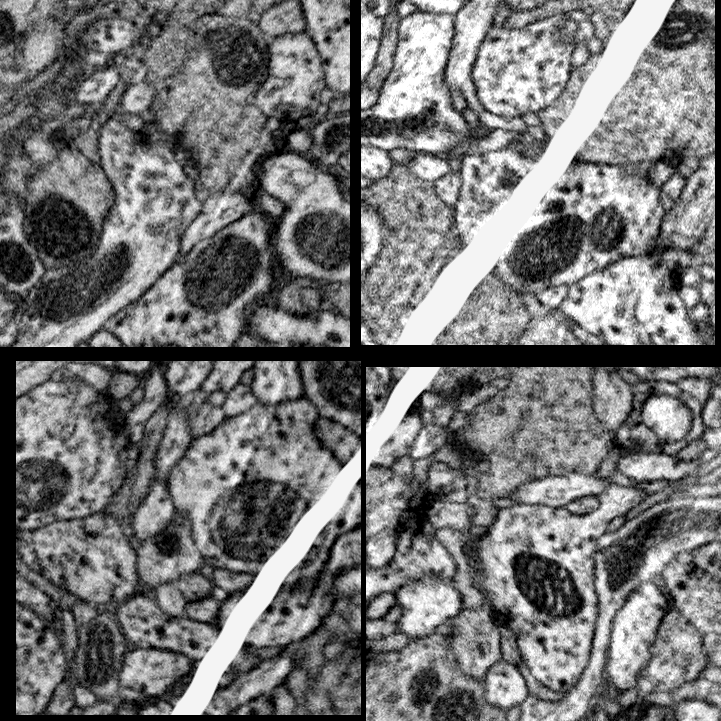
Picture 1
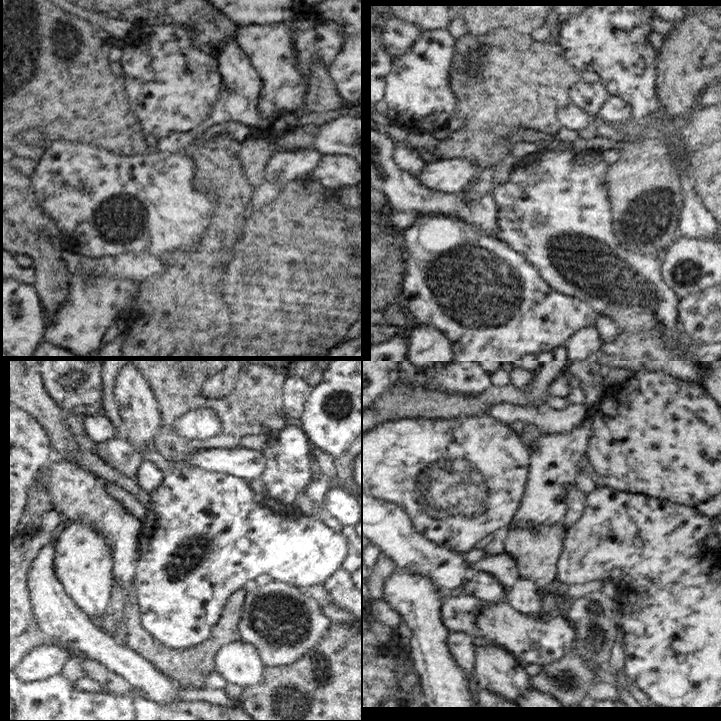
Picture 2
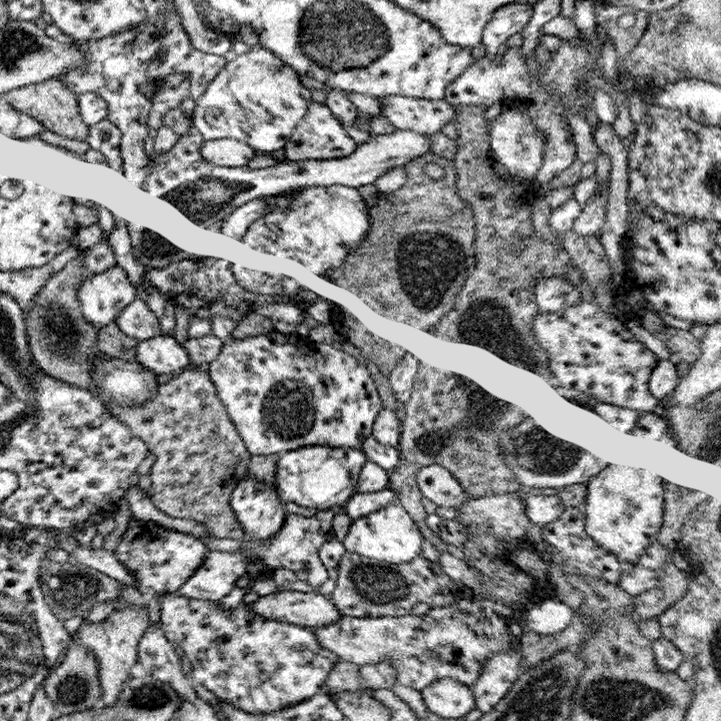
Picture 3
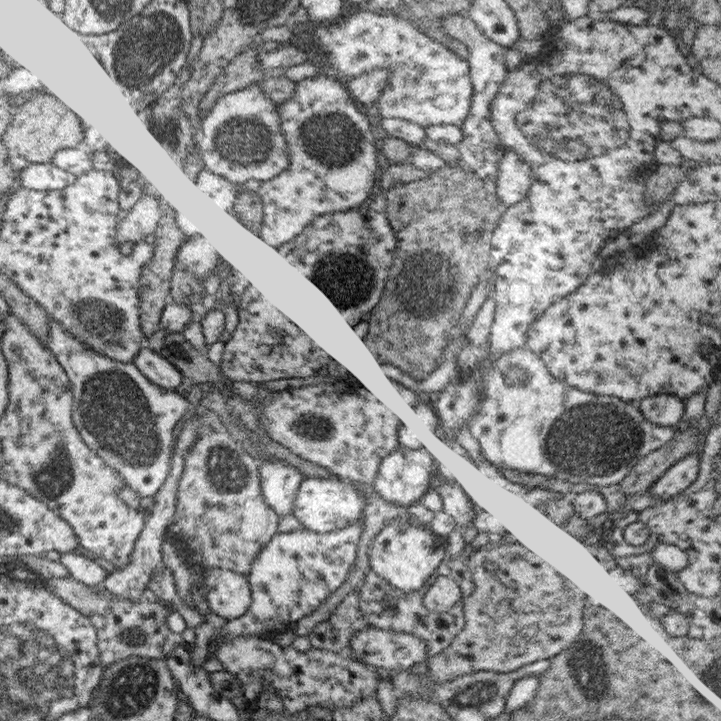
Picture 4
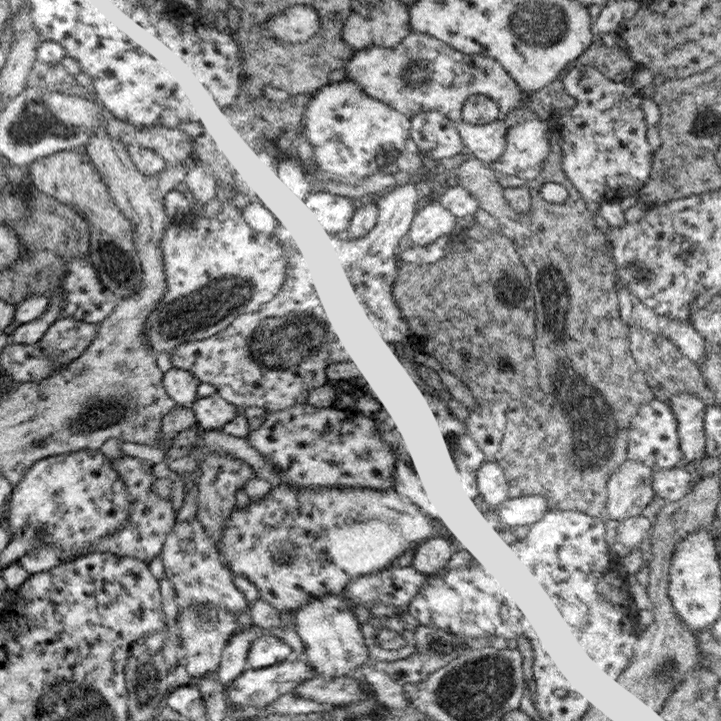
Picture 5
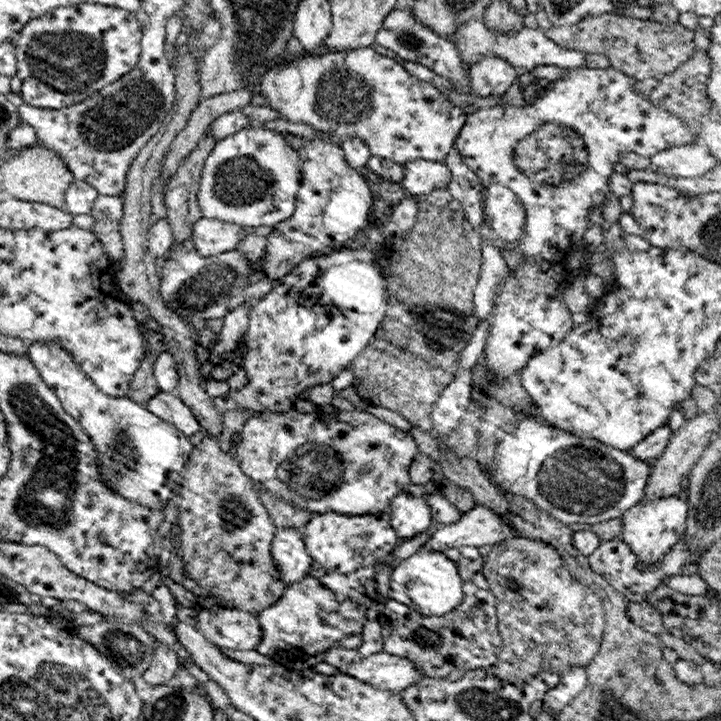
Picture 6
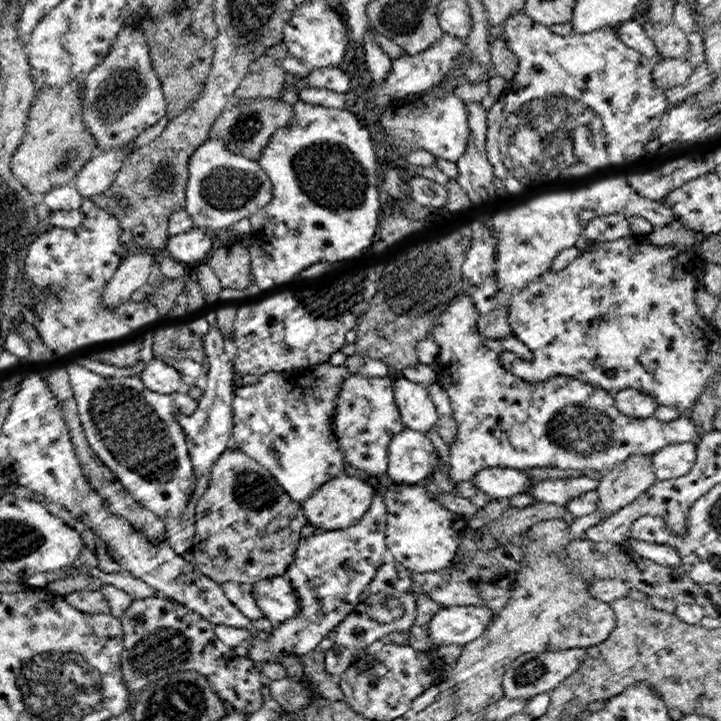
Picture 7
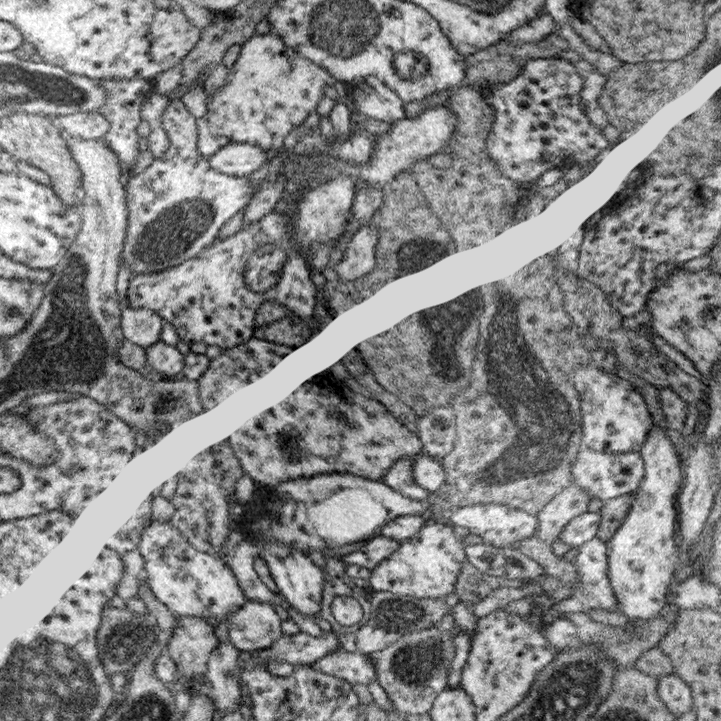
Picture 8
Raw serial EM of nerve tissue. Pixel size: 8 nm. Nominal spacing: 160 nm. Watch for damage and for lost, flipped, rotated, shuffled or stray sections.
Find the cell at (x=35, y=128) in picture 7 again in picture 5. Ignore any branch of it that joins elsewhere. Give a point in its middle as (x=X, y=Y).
(x=112, y=254)

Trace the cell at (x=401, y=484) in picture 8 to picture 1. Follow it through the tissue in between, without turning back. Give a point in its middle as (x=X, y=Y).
(x=349, y=370)

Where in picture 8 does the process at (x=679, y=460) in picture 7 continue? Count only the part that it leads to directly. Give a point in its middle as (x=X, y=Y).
(x=642, y=558)

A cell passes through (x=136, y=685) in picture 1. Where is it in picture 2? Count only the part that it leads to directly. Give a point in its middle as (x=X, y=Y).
(x=543, y=639)

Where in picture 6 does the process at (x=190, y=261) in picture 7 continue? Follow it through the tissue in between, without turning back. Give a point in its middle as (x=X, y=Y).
(x=209, y=237)

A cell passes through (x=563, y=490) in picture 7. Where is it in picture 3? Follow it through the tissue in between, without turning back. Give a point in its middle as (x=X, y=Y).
(x=358, y=505)

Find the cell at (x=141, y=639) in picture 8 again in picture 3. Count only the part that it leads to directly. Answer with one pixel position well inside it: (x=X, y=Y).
(x=72, y=590)

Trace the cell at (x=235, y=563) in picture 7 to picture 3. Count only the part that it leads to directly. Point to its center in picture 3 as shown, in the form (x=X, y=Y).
(x=200, y=466)

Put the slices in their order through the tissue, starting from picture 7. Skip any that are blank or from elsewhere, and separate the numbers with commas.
7, 4, 6, 3, 8, 5, 2, 1

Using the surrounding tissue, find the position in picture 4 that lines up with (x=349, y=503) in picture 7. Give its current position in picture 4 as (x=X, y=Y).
(x=331, y=505)

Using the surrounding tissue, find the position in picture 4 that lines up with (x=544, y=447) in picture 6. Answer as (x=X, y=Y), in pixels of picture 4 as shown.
(x=556, y=411)

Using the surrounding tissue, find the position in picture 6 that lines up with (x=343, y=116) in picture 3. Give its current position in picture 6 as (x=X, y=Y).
(x=349, y=178)

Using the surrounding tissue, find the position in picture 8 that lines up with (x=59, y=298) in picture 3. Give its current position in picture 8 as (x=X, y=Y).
(x=79, y=298)

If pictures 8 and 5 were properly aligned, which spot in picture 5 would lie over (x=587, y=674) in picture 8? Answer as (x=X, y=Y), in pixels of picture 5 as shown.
(x=658, y=670)

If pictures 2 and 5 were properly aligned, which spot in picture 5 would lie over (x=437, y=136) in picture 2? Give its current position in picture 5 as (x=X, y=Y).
(x=350, y=175)

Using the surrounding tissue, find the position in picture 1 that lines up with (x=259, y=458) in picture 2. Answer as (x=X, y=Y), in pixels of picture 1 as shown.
(x=467, y=487)

